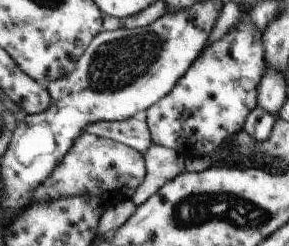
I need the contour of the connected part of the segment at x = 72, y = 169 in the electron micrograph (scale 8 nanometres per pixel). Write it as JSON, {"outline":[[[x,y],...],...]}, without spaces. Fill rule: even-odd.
{"outline":[[[83,132],[73,140],[61,162],[51,170],[49,178],[45,178],[41,186],[33,190],[31,200],[41,202],[41,200],[53,200],[53,198],[77,196],[77,194],[99,196],[103,192],[117,190],[121,201],[124,201],[129,199],[143,178],[145,178],[145,166],[143,156],[139,152],[129,146]]]}

